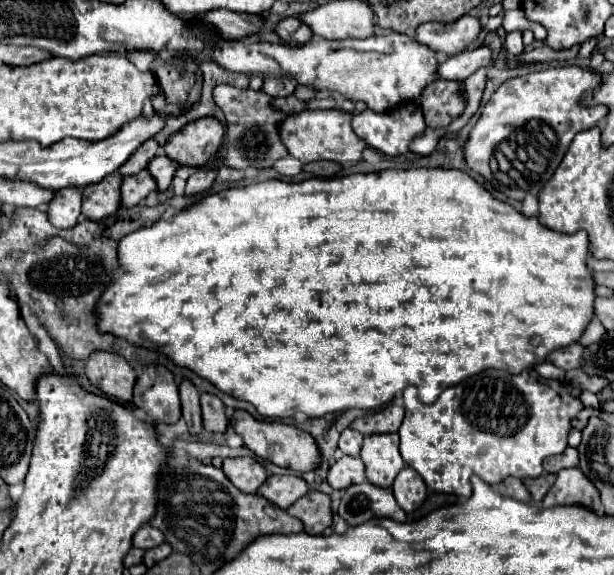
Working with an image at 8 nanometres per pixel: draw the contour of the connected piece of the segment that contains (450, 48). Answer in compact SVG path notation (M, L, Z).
M464 15L452 23L424 23L416 29L416 41L430 47L432 51L444 51L454 55L464 51L468 43L472 43L480 33L480 23L476 17Z

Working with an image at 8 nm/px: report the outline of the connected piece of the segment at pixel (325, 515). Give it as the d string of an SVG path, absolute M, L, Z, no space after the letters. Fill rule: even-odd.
M310 491L304 497L300 497L288 513L292 517L298 517L304 525L304 531L310 535L320 535L324 529L332 527L332 509L330 509L330 497L318 491Z

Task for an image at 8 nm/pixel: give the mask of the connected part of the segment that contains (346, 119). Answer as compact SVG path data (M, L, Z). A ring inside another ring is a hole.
M328 109L328 111L302 111L296 115L290 115L282 125L280 125L280 137L286 149L290 151L292 157L300 159L302 163L310 161L336 161L336 163L358 163L362 159L362 151L366 149L366 143L356 137L356 133L350 127L352 115L346 111L338 109Z

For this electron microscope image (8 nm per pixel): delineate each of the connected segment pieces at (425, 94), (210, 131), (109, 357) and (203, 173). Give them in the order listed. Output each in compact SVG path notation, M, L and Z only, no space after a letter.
M436 79L420 95L420 107L428 127L448 127L450 121L462 115L466 97L458 81Z
M202 117L168 137L164 151L180 165L202 167L220 149L218 145L222 145L222 137L224 125L214 117Z
M104 351L90 355L86 363L86 377L94 387L98 387L104 395L112 397L114 401L122 405L132 401L136 373L124 357Z
M198 169L186 181L186 195L194 195L194 193L202 193L202 191L210 189L214 179L216 179L216 171L214 169Z

